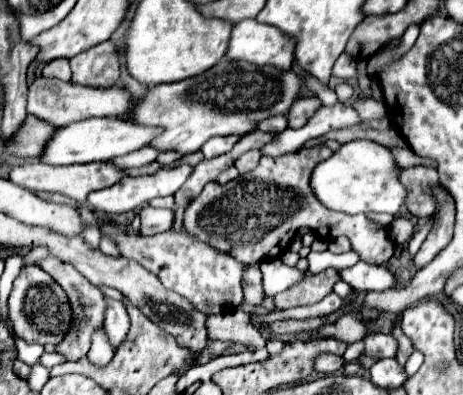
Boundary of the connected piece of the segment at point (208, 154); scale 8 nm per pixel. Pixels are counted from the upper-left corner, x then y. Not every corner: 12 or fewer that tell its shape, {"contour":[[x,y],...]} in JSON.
{"contour":[[214,136],[200,152],[206,160],[228,152],[242,136]]}

